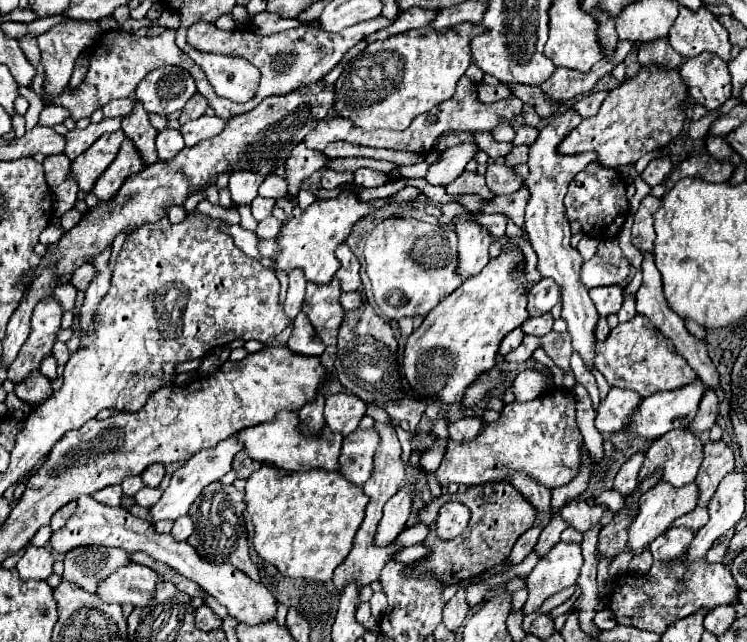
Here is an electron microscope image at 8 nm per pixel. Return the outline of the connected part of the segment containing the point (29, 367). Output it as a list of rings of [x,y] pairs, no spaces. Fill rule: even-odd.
[[[49,297],[37,303],[31,319],[31,335],[21,347],[17,359],[9,365],[9,379],[21,383],[31,371],[39,367],[39,361],[51,353],[55,343],[55,333],[61,327],[61,305]]]

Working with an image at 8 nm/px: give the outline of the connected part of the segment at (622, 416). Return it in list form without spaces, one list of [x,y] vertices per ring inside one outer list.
[[[611,387],[607,399],[601,401],[601,405],[599,405],[599,411],[595,417],[597,429],[605,435],[615,433],[615,431],[623,431],[629,425],[627,421],[639,409],[641,401],[643,401],[641,395],[637,395],[635,391]]]

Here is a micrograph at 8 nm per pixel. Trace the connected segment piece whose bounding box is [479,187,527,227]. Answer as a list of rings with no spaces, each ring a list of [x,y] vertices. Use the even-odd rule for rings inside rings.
[[[527,187],[511,195],[497,195],[485,205],[481,205],[479,213],[501,213],[507,215],[517,227],[523,227],[523,207],[527,205]]]

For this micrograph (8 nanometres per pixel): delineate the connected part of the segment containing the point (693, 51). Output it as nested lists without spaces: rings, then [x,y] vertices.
[[[681,7],[669,31],[669,43],[681,57],[695,57],[703,51],[719,55],[725,63],[731,61],[731,43],[727,29],[705,7],[687,11]]]

